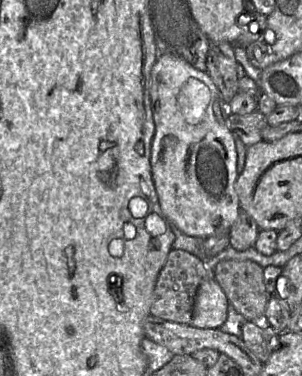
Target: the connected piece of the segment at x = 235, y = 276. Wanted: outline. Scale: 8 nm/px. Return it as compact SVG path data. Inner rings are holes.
M223 260L214 268L229 303L247 321L262 321L269 294L264 286L264 268L252 260Z

